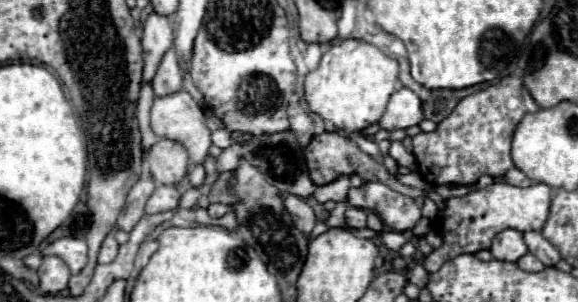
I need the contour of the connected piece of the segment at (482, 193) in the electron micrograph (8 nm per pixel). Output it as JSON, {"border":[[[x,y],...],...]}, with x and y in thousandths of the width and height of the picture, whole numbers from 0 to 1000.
{"border":[[[858,599],[841,626],[817,632],[803,652],[779,652],[772,666],[768,719],[761,725],[761,778],[768,805],[751,825],[734,858],[734,891],[740,904],[758,897],[775,858],[792,851],[799,838],[824,838],[830,825],[848,825],[848,798],[872,758],[893,765],[934,765],[948,725],[955,666],[955,626],[948,613],[917,613],[917,619],[889,619],[872,599]]]}

